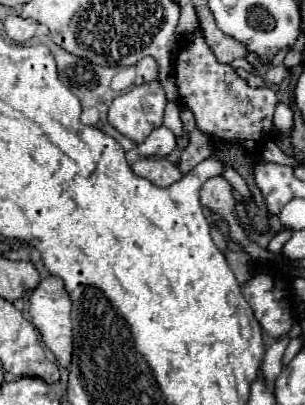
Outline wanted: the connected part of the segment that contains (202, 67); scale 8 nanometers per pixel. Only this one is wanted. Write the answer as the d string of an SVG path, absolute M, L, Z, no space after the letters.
M200 30L194 40L182 44L178 60L174 60L174 76L180 100L194 112L196 126L202 128L202 132L226 142L242 140L250 152L262 148L262 138L272 130L272 114L278 102L276 92L270 88L250 88L236 70L220 64L204 42Z

